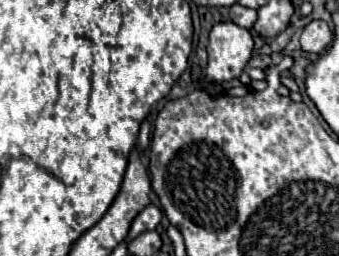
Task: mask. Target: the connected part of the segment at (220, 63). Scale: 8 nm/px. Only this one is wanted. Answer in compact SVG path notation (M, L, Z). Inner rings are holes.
M230 20L214 24L208 42L206 78L212 82L238 78L252 56L252 48L254 40L246 28Z

